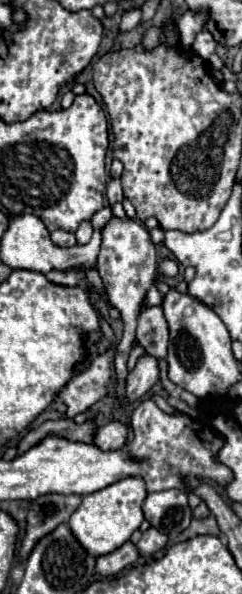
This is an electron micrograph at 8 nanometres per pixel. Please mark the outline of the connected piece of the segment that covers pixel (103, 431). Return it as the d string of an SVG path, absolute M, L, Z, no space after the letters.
M111 421L99 427L93 441L93 445L97 445L101 451L115 451L121 449L125 443L127 443L127 429L119 421Z

